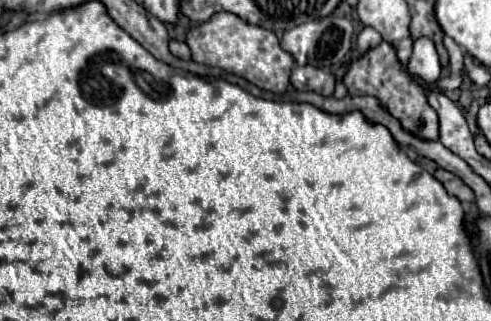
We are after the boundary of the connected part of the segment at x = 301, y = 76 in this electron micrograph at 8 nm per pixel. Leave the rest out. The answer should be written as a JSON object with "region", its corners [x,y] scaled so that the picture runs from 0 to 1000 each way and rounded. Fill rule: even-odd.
{"region":[[[617,206],[597,231],[597,268],[609,280],[637,280],[658,299],[674,299],[682,280],[682,237],[658,212]]]}

